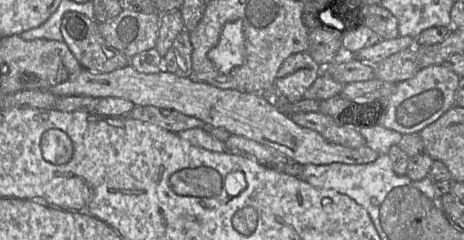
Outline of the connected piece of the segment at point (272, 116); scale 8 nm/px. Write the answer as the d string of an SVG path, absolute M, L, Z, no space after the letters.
M127 65L111 72L101 73L83 68L74 79L49 86L43 90L48 90L57 97L118 97L128 99L138 106L155 106L175 110L184 115L198 118L206 125L224 128L233 135L244 136L257 141L286 155L291 162L301 165L368 164L380 156L367 145L349 148L327 141L316 131L301 127L293 122L289 115L270 103L264 94L221 89L200 82L195 78L179 77L166 70L146 74L138 72L131 65Z

